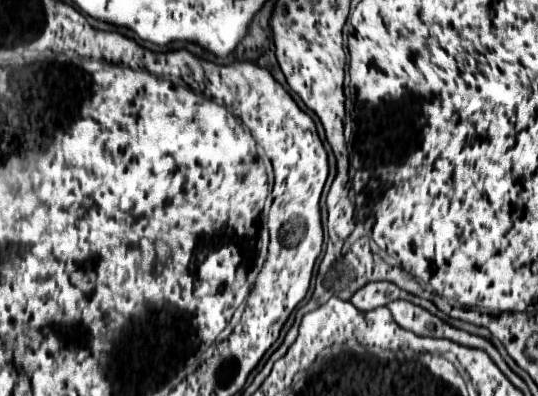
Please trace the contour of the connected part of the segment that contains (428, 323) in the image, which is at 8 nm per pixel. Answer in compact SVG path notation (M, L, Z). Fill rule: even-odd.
M392 301L388 305L388 309L392 311L392 317L394 321L416 333L416 335L422 335L422 337L446 337L446 339L452 339L454 343L460 343L460 345L466 345L466 347L474 347L474 349L482 349L486 351L492 361L506 373L510 371L510 367L504 363L504 359L500 357L498 349L484 337L478 337L478 335L472 335L468 331L462 331L462 329L456 329L452 325L448 325L446 321L438 319L436 315L428 313L426 309L410 303L410 301Z

